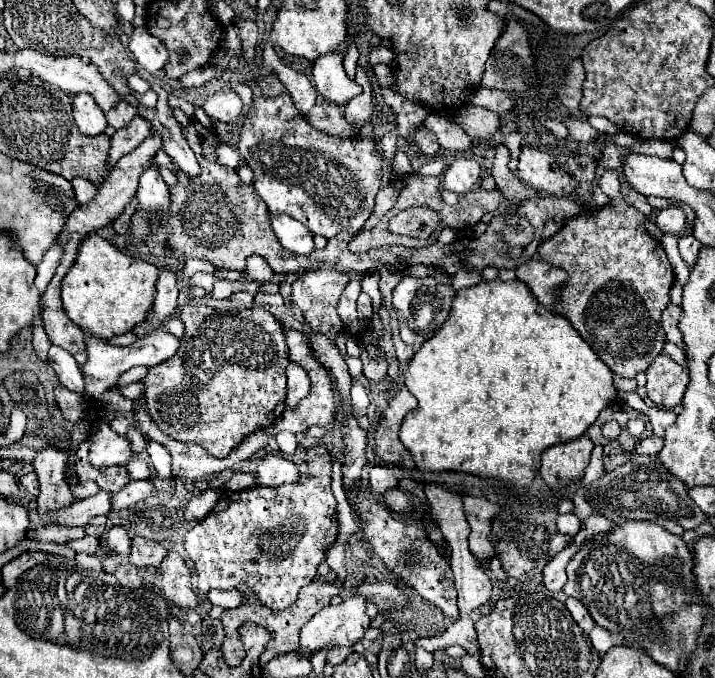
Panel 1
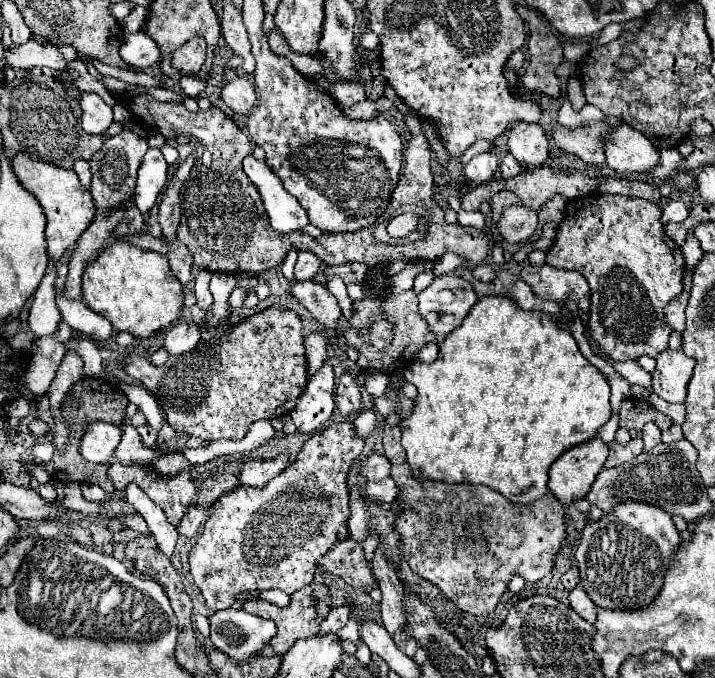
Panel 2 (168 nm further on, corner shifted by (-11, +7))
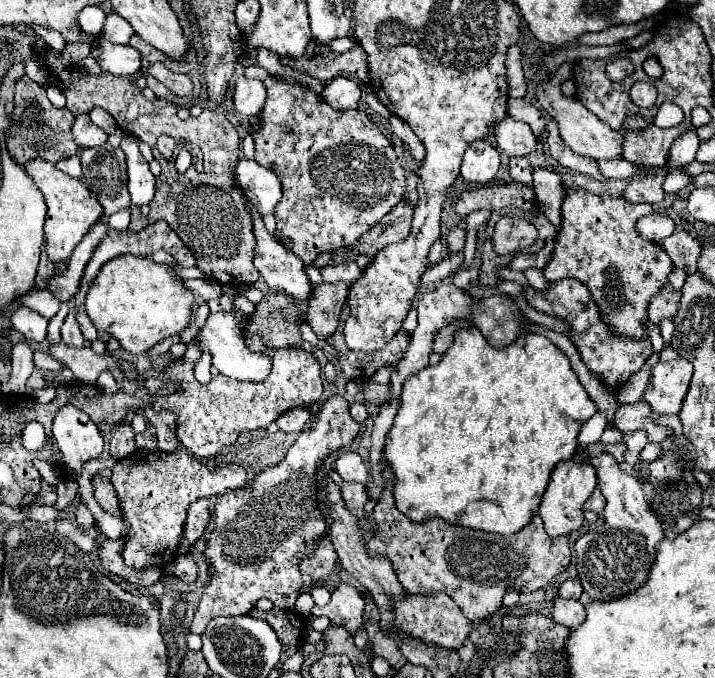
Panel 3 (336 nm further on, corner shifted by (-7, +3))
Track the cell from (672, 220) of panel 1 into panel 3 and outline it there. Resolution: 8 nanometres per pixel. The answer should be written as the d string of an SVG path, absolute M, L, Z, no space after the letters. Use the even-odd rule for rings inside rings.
M654 212L650 216L644 216L638 220L636 224L636 230L646 238L646 240L652 240L652 242L660 242L664 238L668 238L674 230L676 230L676 222L666 216L666 214L660 214L660 212Z

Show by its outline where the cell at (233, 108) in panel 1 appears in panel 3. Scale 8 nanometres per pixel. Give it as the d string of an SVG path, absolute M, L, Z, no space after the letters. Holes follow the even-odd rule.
M240 78L234 86L234 94L232 94L232 102L234 102L234 108L252 118L252 116L258 116L264 108L264 100L266 100L266 88L260 80L246 80L246 78Z

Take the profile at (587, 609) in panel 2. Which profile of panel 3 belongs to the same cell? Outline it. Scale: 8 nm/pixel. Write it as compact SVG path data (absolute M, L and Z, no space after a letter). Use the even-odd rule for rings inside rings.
M556 598L552 618L568 628L578 628L584 622L584 604L580 600Z

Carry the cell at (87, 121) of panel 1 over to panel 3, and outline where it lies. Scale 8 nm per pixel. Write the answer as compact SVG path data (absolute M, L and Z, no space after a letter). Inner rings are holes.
M88 114L84 116L76 116L74 120L74 126L72 126L72 134L74 134L74 142L80 146L80 148L92 148L92 146L100 146L106 142L108 134L98 128Z

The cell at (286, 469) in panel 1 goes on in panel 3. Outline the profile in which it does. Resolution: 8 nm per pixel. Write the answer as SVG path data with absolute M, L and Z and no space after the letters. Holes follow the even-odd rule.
M180 448L172 454L136 450L132 456L118 462L112 468L110 482L120 498L122 514L132 526L130 534L124 538L126 566L138 570L146 566L164 568L172 560L182 538L188 506L198 498L244 488L246 480L246 470L238 464L228 464L220 470L208 470L202 462Z

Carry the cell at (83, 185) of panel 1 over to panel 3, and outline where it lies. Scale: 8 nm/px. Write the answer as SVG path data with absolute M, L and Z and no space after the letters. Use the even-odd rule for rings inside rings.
M78 156L60 160L60 162L56 164L56 168L60 168L62 172L66 172L66 174L72 176L72 178L82 178L82 168L80 168L80 158L78 158Z

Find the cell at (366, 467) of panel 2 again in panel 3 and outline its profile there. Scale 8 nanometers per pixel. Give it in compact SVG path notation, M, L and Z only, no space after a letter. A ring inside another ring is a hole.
M356 452L340 454L340 458L336 460L336 472L342 476L344 482L360 482L360 484L368 482L368 468L360 458L360 454Z

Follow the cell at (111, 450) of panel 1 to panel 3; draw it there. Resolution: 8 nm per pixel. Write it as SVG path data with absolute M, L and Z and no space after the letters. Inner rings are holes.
M64 404L56 418L52 434L64 454L64 464L78 476L86 460L98 458L104 452L104 438L92 418L74 404Z

